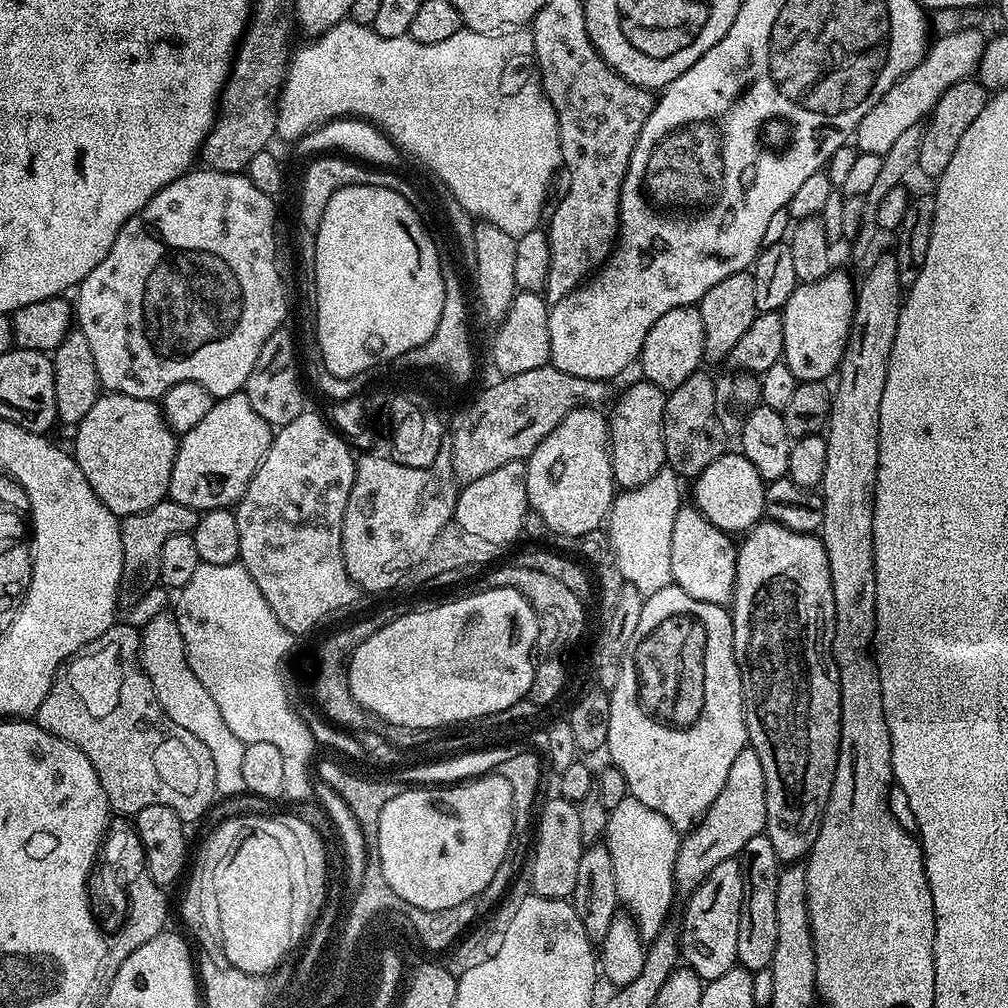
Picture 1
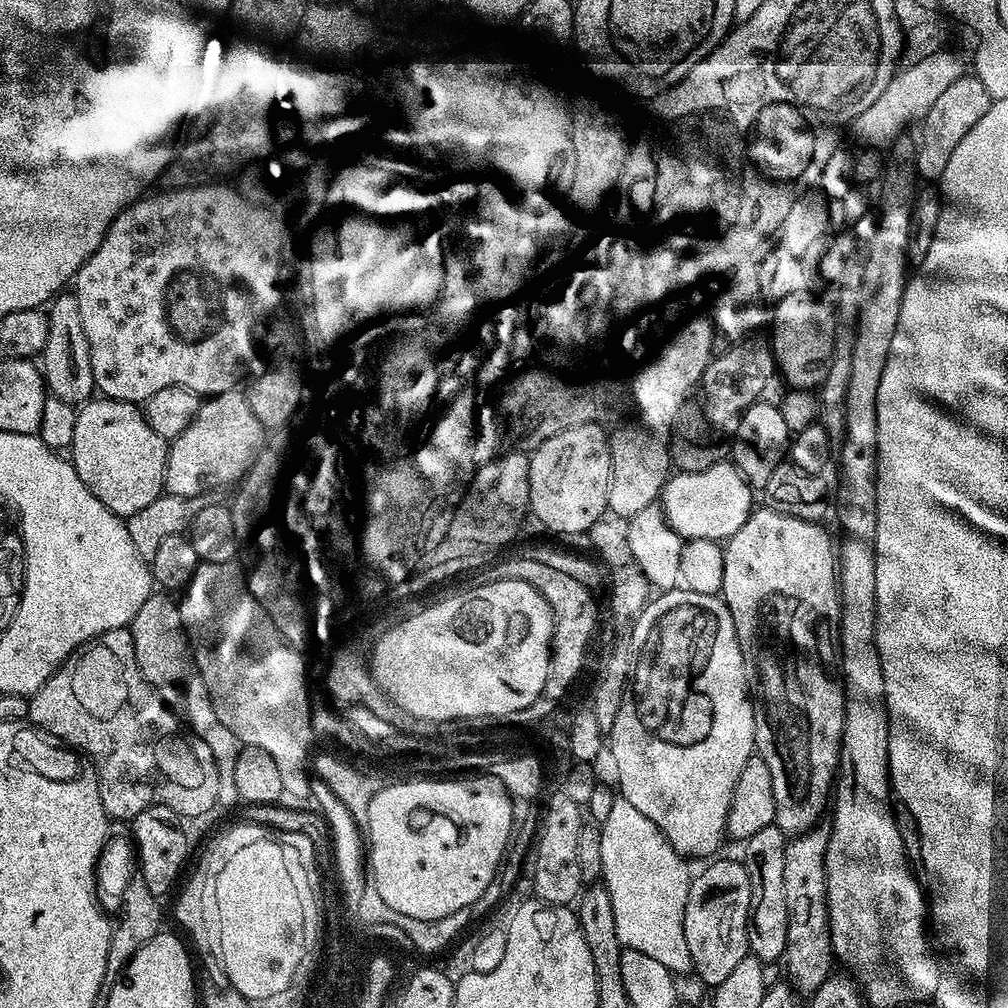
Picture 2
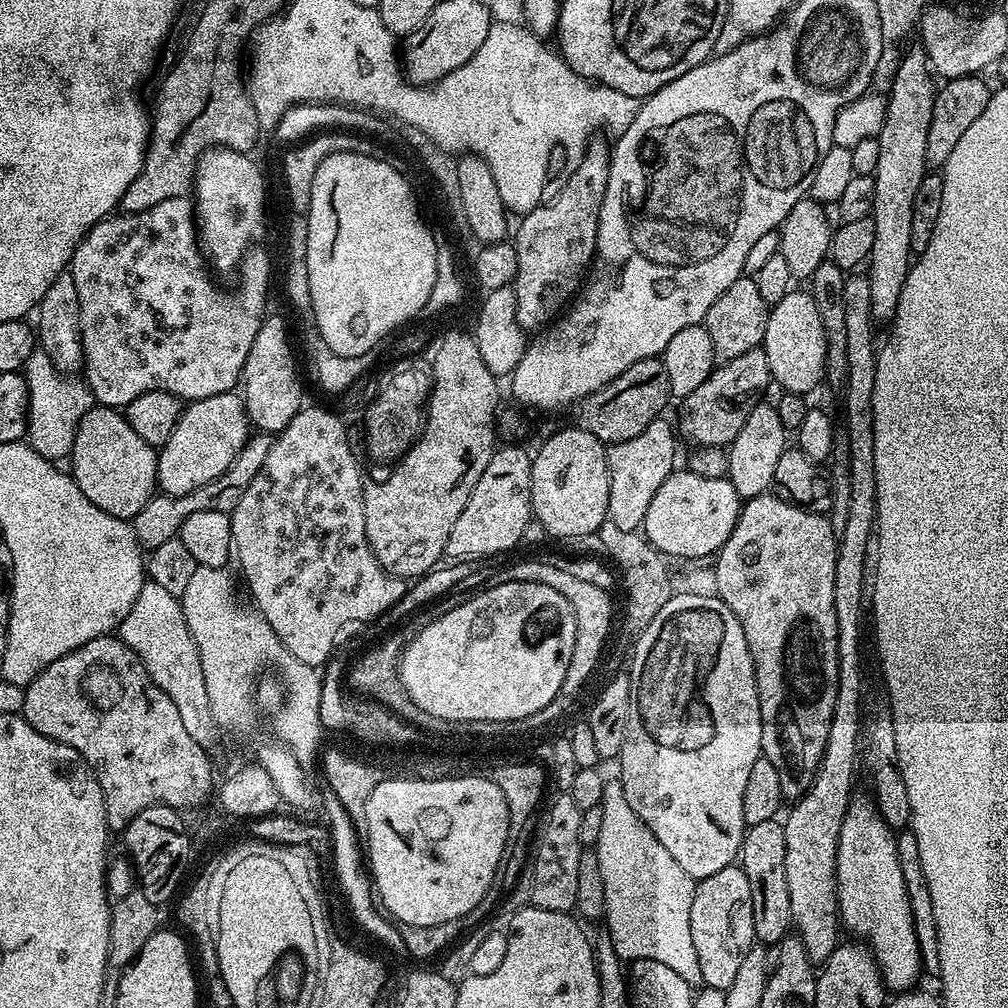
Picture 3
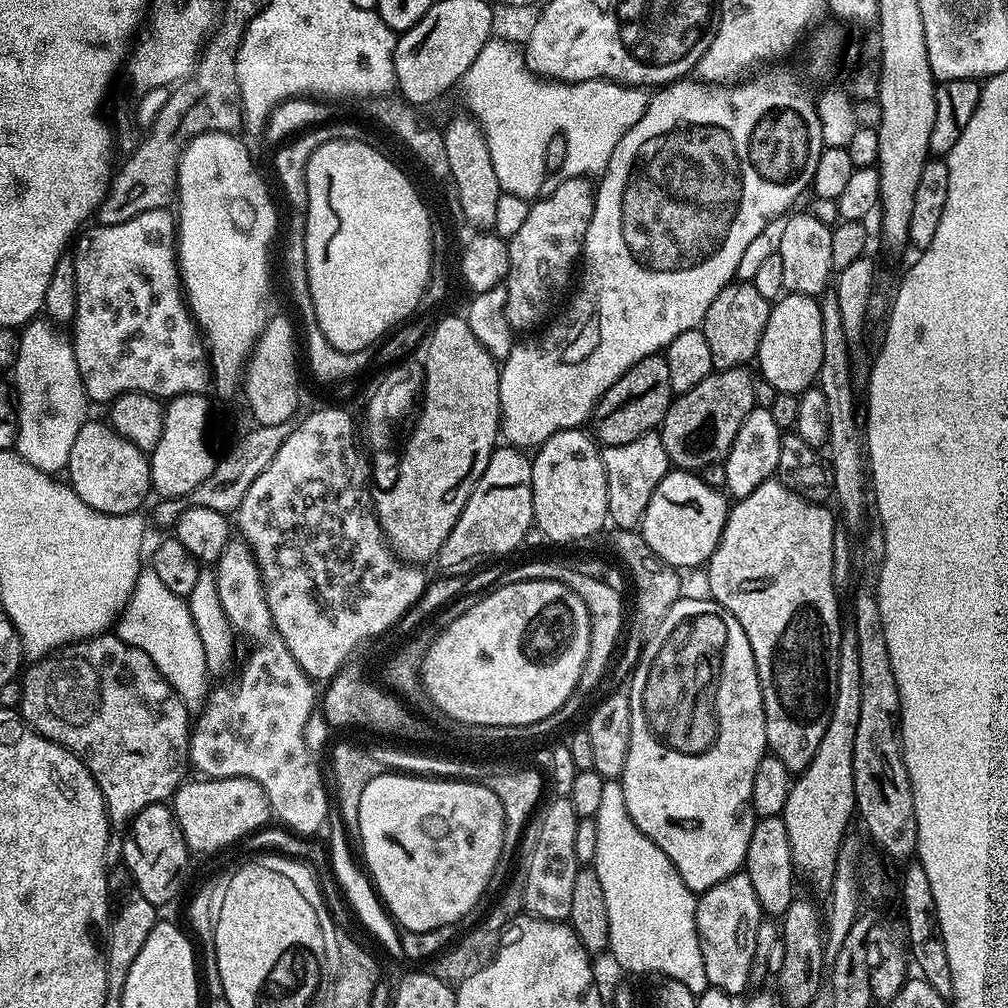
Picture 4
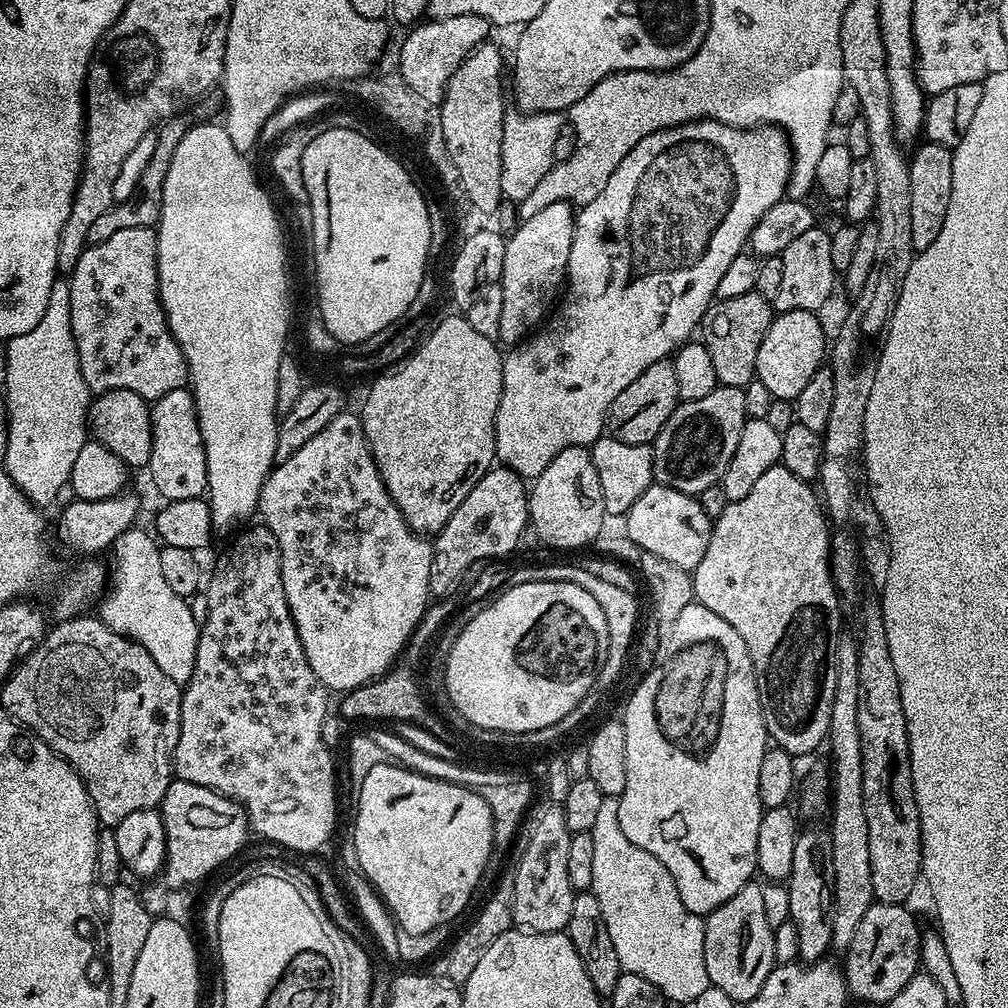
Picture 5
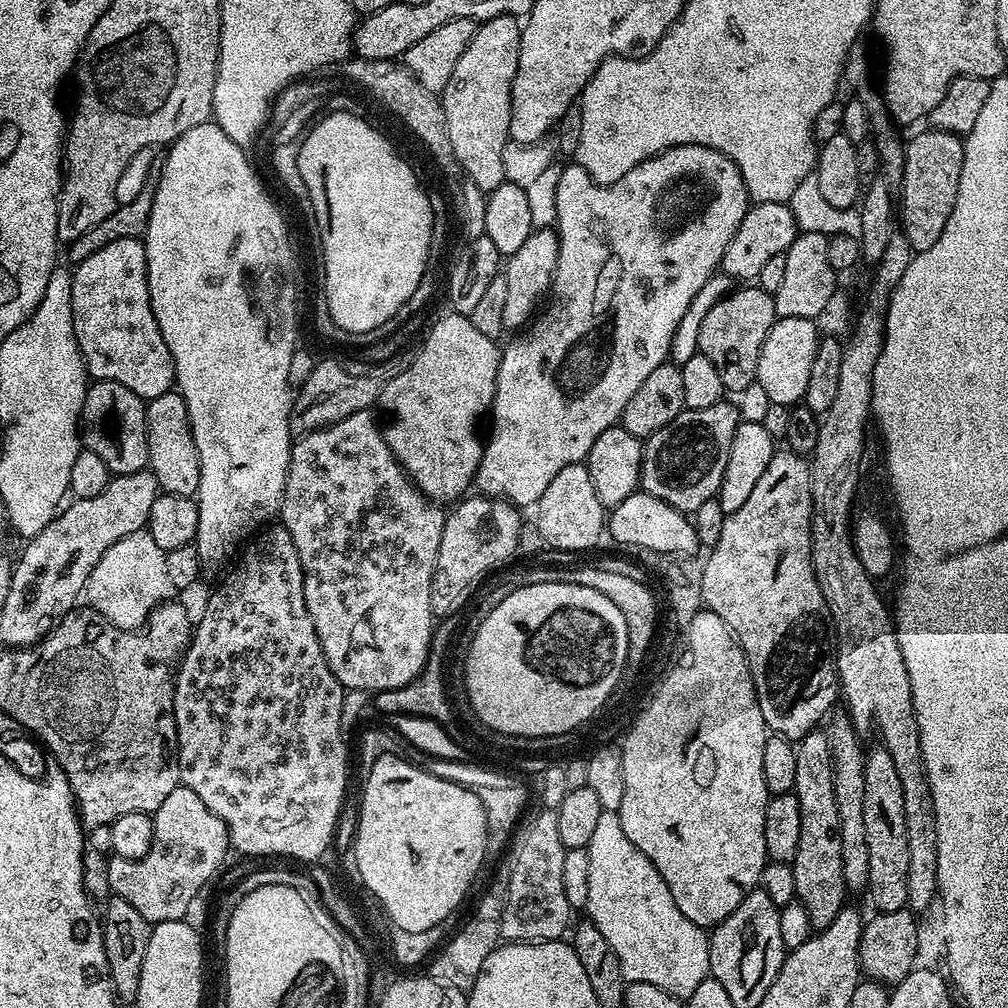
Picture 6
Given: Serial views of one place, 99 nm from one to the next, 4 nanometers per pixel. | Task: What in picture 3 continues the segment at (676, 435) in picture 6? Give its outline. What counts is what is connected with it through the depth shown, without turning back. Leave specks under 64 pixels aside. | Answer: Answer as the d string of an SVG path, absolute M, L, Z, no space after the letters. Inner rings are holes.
M763 347L746 350L738 358L725 360L713 368L710 378L694 390L694 394L683 397L684 417L678 423L678 432L696 448L724 448L738 438L738 430L746 422L750 410L758 403L758 396L772 380L770 362Z

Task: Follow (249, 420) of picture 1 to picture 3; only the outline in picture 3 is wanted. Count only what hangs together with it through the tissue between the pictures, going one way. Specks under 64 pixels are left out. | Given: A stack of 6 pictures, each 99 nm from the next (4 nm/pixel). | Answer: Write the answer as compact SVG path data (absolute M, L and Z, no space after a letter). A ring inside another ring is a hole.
M235 391L223 392L207 396L201 400L193 400L181 411L178 426L174 426L174 434L158 452L158 474L156 482L159 491L166 496L181 496L190 494L190 490L198 490L206 486L214 478L218 478L238 458L244 448L244 443L250 435L250 421L248 411L244 408L244 401Z

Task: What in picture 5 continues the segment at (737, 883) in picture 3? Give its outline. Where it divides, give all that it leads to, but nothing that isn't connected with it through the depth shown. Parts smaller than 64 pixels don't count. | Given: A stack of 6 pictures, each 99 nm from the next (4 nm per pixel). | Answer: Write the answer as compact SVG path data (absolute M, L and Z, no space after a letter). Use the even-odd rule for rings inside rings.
M750 882L722 906L709 912L704 920L704 953L706 974L711 987L722 990L730 999L743 1002L754 998L762 990L762 982L776 967L774 958L774 930L766 922L762 903L762 887Z

